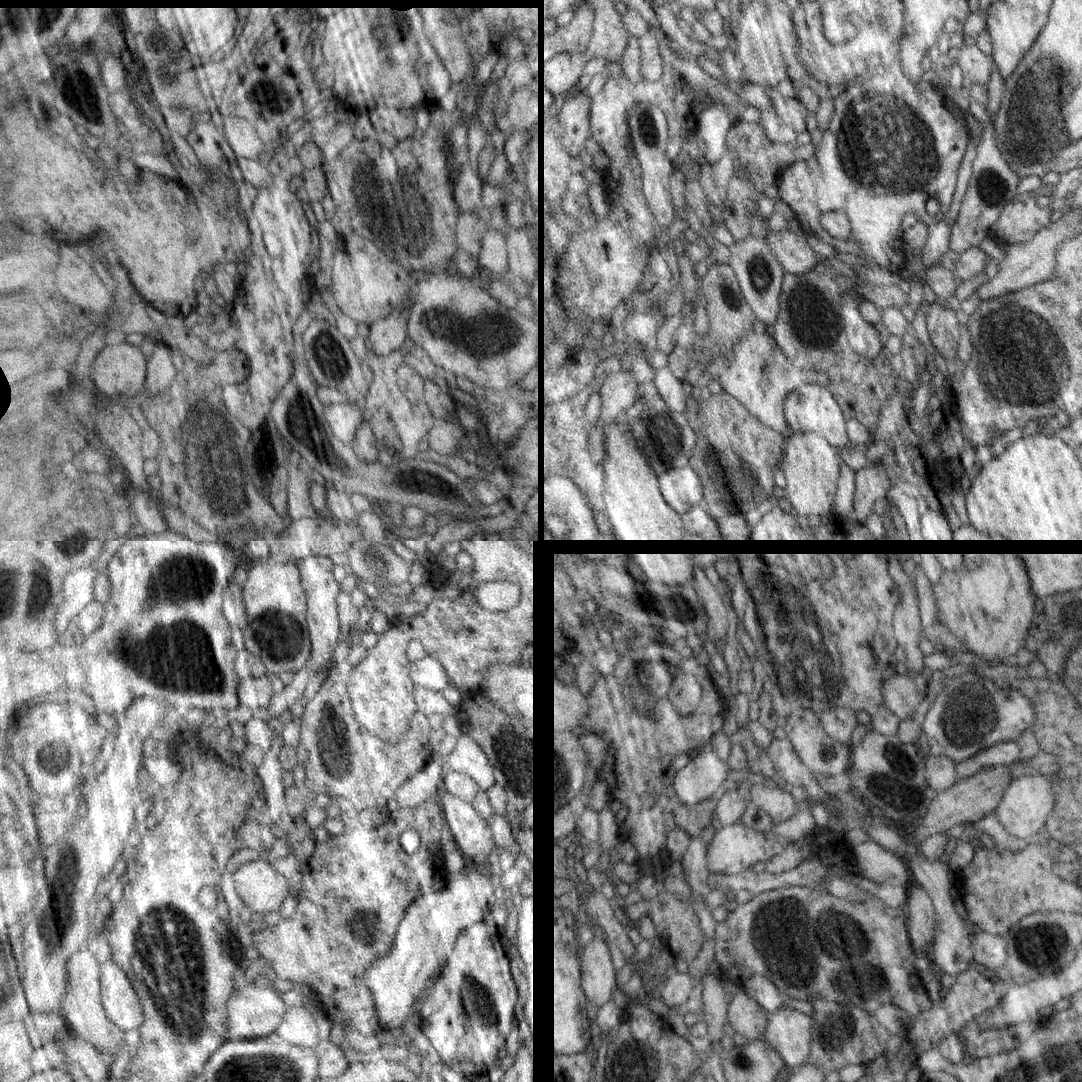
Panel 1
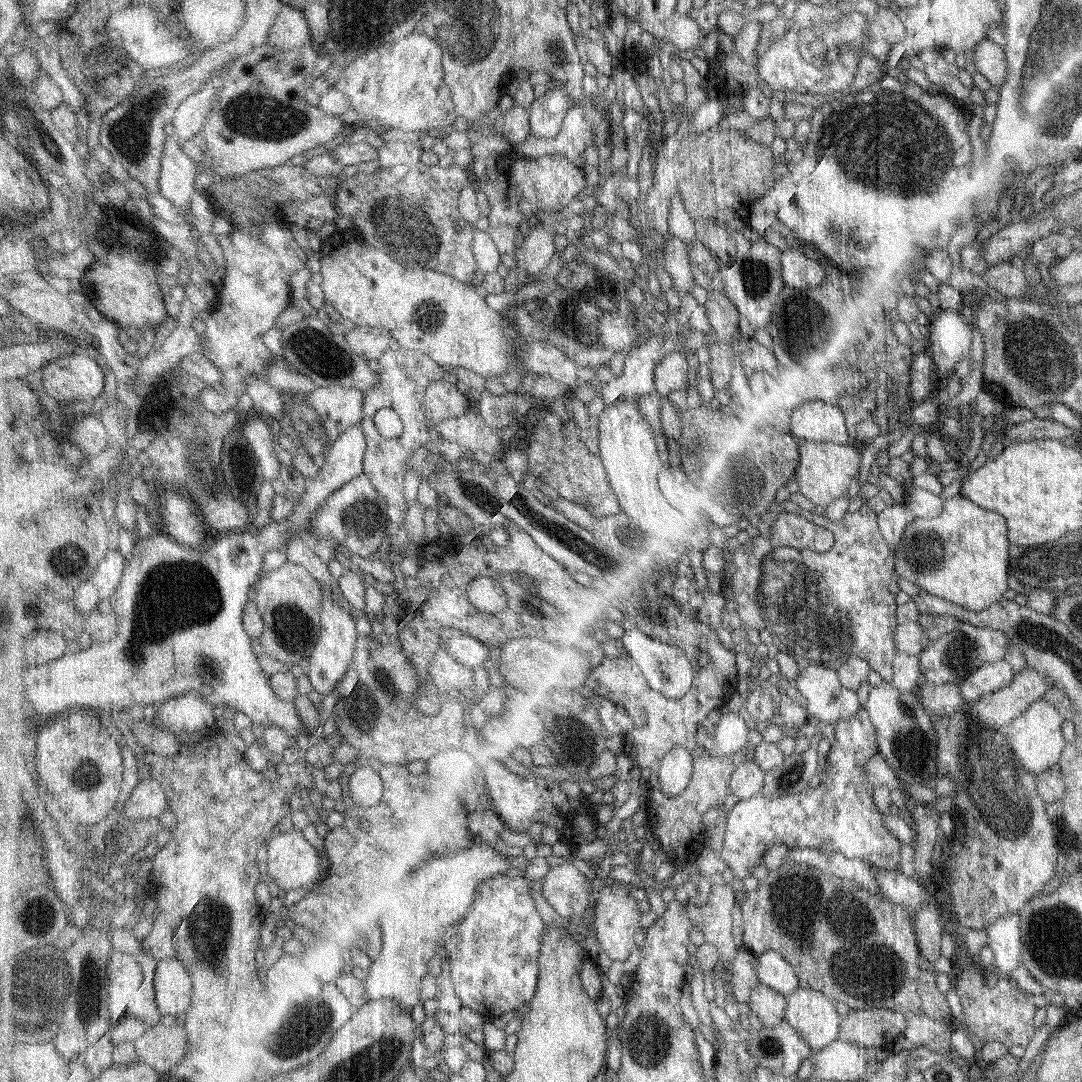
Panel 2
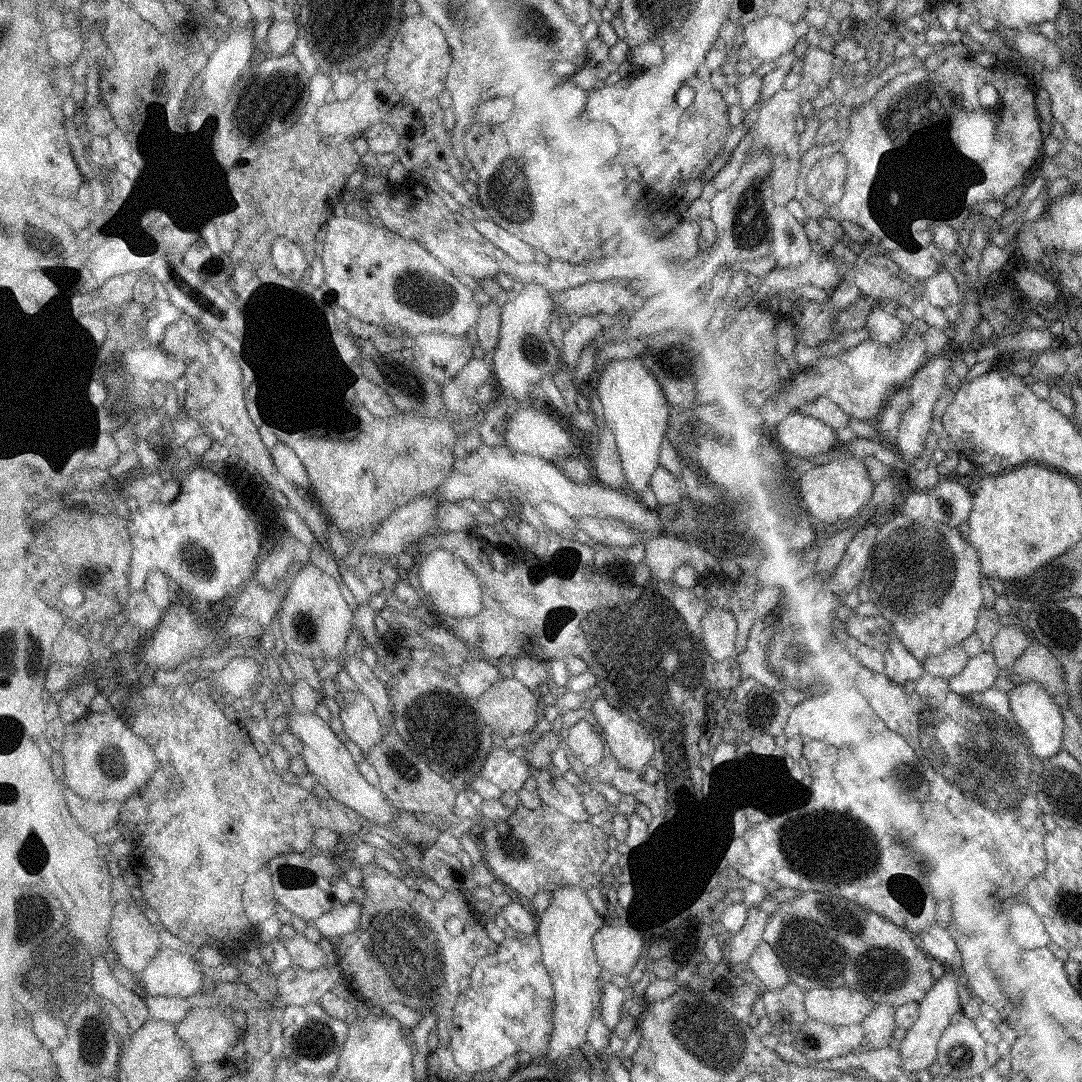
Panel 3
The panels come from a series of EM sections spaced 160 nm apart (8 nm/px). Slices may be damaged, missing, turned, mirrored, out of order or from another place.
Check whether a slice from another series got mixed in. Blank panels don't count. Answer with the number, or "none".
none

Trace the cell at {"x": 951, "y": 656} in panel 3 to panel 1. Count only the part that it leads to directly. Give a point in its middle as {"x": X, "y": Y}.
{"x": 902, "y": 695}

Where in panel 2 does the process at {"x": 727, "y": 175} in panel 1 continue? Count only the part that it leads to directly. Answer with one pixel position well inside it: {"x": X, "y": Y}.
{"x": 677, "y": 260}

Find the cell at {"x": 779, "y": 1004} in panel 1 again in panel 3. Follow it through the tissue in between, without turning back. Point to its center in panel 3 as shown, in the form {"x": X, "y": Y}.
{"x": 763, "y": 961}

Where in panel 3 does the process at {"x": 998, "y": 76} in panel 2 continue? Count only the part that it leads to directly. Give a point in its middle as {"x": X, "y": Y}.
{"x": 1035, "y": 47}

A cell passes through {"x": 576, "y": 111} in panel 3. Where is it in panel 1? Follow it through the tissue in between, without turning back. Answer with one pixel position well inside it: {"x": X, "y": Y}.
{"x": 561, "y": 74}

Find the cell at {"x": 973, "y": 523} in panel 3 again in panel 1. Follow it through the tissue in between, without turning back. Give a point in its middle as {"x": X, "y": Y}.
{"x": 1036, "y": 496}

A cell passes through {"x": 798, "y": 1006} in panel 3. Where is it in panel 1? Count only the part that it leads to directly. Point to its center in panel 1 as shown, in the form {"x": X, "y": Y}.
{"x": 746, "y": 1015}

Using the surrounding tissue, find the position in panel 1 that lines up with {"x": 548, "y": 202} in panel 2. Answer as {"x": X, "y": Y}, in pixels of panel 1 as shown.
{"x": 569, "y": 159}

